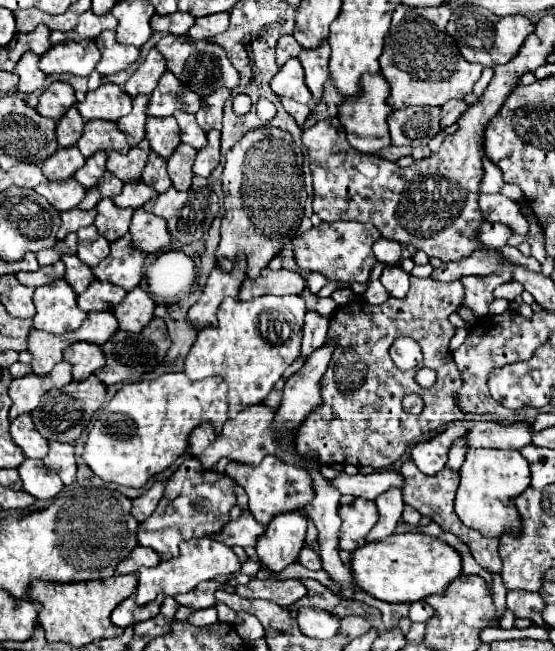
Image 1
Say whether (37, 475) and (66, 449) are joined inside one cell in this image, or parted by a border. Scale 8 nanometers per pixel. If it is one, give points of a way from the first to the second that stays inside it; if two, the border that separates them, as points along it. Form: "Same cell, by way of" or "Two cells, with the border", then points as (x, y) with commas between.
Two cells, with the border (43, 460), (46, 469), (50, 471), (55, 471), (55, 474), (58, 474), (58, 477), (62, 480), (63, 486), (65, 488)

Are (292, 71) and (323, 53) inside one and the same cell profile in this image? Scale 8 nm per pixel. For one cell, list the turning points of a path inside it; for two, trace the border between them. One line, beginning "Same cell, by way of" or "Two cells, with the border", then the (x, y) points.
Two cells, with the border (298, 58), (304, 68), (305, 82), (312, 94), (314, 105)

